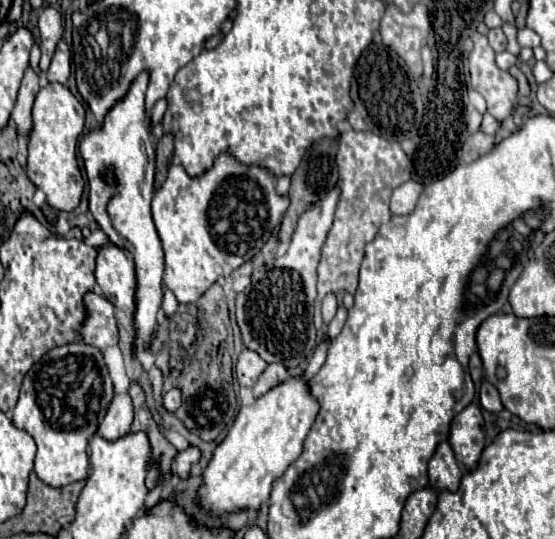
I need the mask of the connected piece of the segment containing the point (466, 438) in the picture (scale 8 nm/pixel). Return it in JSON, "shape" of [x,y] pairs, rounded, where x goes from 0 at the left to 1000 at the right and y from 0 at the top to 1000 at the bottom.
{"shape":[[[858,751],[836,755],[814,777],[807,822],[814,826],[822,852],[836,863],[836,870],[858,866],[858,855],[876,826],[868,800],[868,766]]]}

